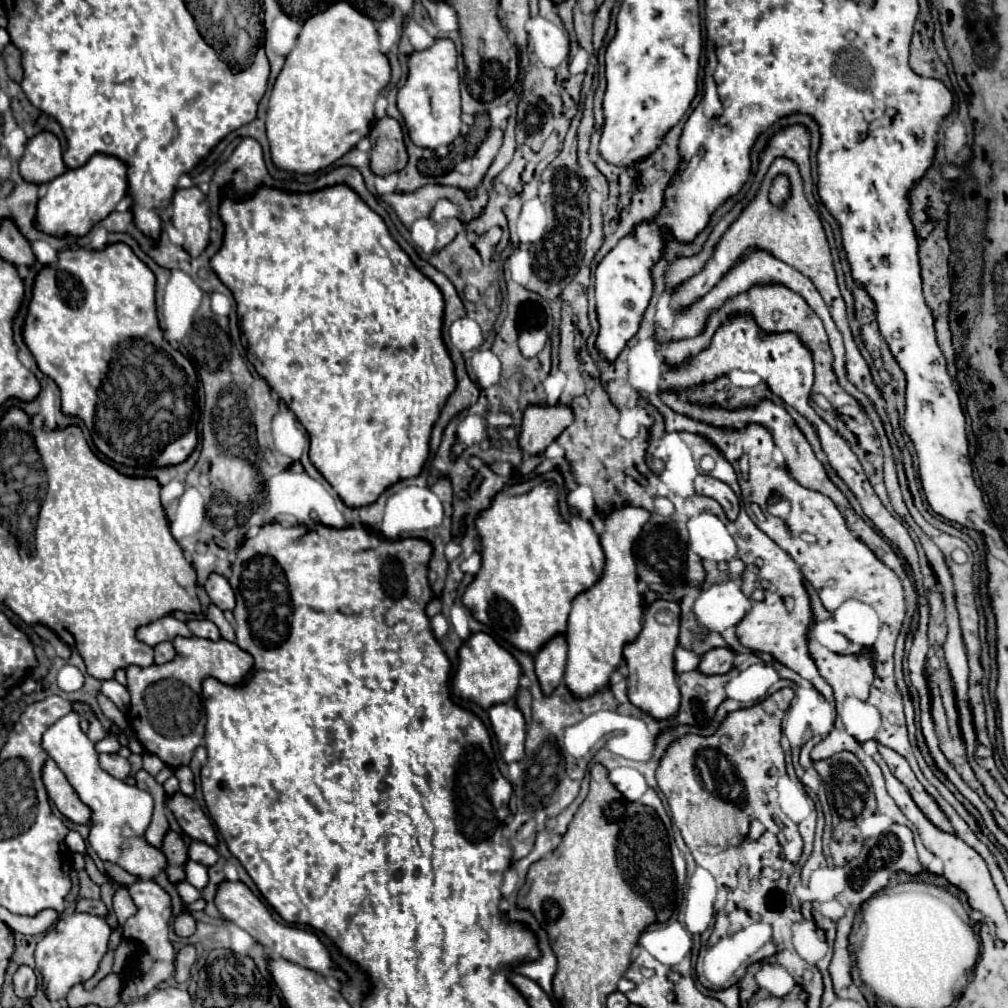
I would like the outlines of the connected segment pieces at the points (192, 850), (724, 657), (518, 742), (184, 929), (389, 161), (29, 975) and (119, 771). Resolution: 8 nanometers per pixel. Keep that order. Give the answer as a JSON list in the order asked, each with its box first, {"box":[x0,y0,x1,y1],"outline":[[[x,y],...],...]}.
[{"box":[188,840,218,866],"outline":[[[192,840],[190,848],[188,848],[188,858],[194,860],[194,862],[200,862],[204,866],[212,866],[218,862],[218,852],[206,844],[206,842],[200,842],[200,840]]]},{"box":[698,646,734,674],"outline":[[[724,646],[724,648],[718,648],[718,650],[708,650],[700,664],[698,664],[698,670],[704,672],[704,674],[726,674],[728,670],[734,668],[734,652]]]},{"box":[488,702,526,764],"outline":[[[514,702],[494,704],[488,710],[492,730],[500,742],[502,758],[510,764],[524,756],[524,736],[526,736],[526,720],[520,708]]]},{"box":[174,912,196,936],"outline":[[[186,912],[186,914],[180,914],[180,916],[176,918],[174,932],[176,932],[178,936],[192,936],[194,930],[196,930],[196,922],[194,922],[194,918],[192,918],[188,912]]]},{"box":[368,116,408,176],"outline":[[[386,116],[378,120],[368,138],[372,142],[370,168],[376,176],[388,176],[392,172],[400,172],[406,166],[408,152],[404,134],[394,118]]]},{"box":[14,966,36,1000],"outline":[[[20,966],[14,974],[14,992],[22,1000],[32,1000],[36,994],[36,974],[28,966]]]},{"box":[100,754,130,780],"outline":[[[100,754],[100,766],[118,780],[126,780],[130,774],[130,762],[118,754]]]}]

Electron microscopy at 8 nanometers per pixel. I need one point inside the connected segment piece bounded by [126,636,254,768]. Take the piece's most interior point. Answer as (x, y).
(165, 713)

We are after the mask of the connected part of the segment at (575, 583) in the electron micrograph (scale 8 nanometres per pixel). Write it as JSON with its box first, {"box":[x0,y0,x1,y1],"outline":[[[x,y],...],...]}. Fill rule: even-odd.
{"box":[462,472,604,654],"outline":[[[550,472],[506,486],[496,492],[490,506],[476,516],[474,524],[480,536],[482,566],[462,596],[464,606],[478,622],[488,626],[492,636],[530,654],[536,654],[546,640],[566,630],[572,598],[590,588],[604,570],[604,552],[592,524],[580,514],[560,514],[558,478],[560,474]]]}

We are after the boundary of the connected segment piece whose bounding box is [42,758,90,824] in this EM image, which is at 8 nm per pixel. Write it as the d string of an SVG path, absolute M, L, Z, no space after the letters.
M48 758L42 766L42 782L46 786L48 798L56 804L56 808L66 818L70 818L76 824L90 824L88 806L82 804L82 800L78 798L78 794L68 784L66 776L62 774L62 770L56 766L56 762L52 758Z

